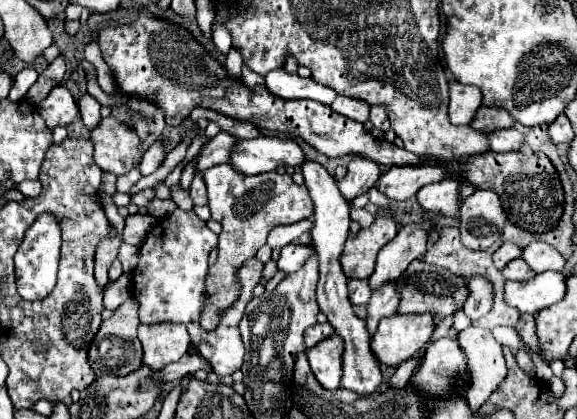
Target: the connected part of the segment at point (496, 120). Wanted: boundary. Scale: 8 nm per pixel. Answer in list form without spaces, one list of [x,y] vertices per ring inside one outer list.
[[[479,106],[475,112],[475,118],[471,120],[471,126],[475,130],[485,130],[485,132],[495,132],[503,128],[513,126],[513,118],[503,110],[503,108],[491,108],[491,106]]]

